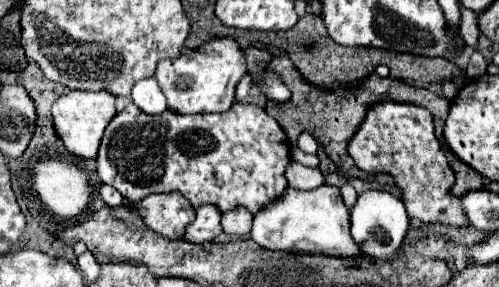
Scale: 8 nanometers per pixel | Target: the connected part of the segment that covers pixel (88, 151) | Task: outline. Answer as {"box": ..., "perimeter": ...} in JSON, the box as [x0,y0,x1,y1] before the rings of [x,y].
{"box":[53,90,117,158],"perimeter":[[[67,90],[59,96],[59,100],[53,104],[53,120],[55,130],[65,142],[65,148],[81,158],[95,158],[97,148],[103,138],[105,126],[111,122],[111,118],[117,114],[115,110],[115,96],[107,94],[107,90],[99,92],[81,92],[81,90]]]}

